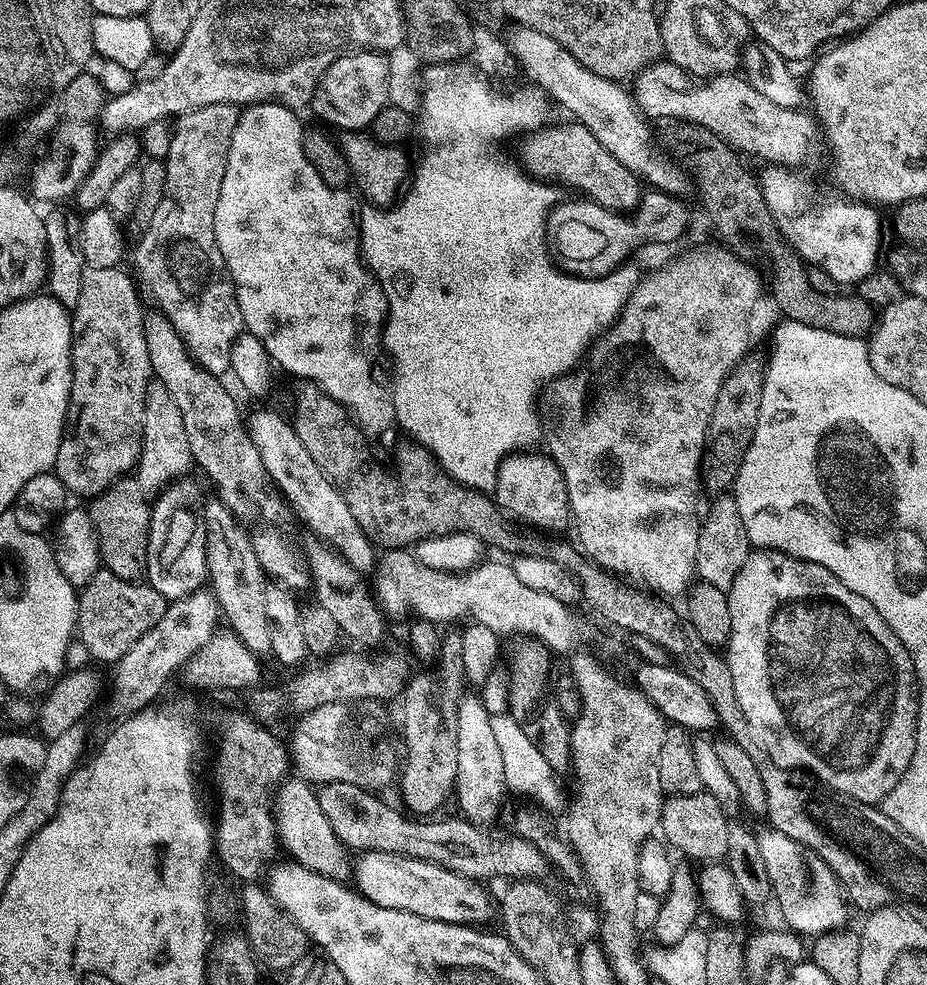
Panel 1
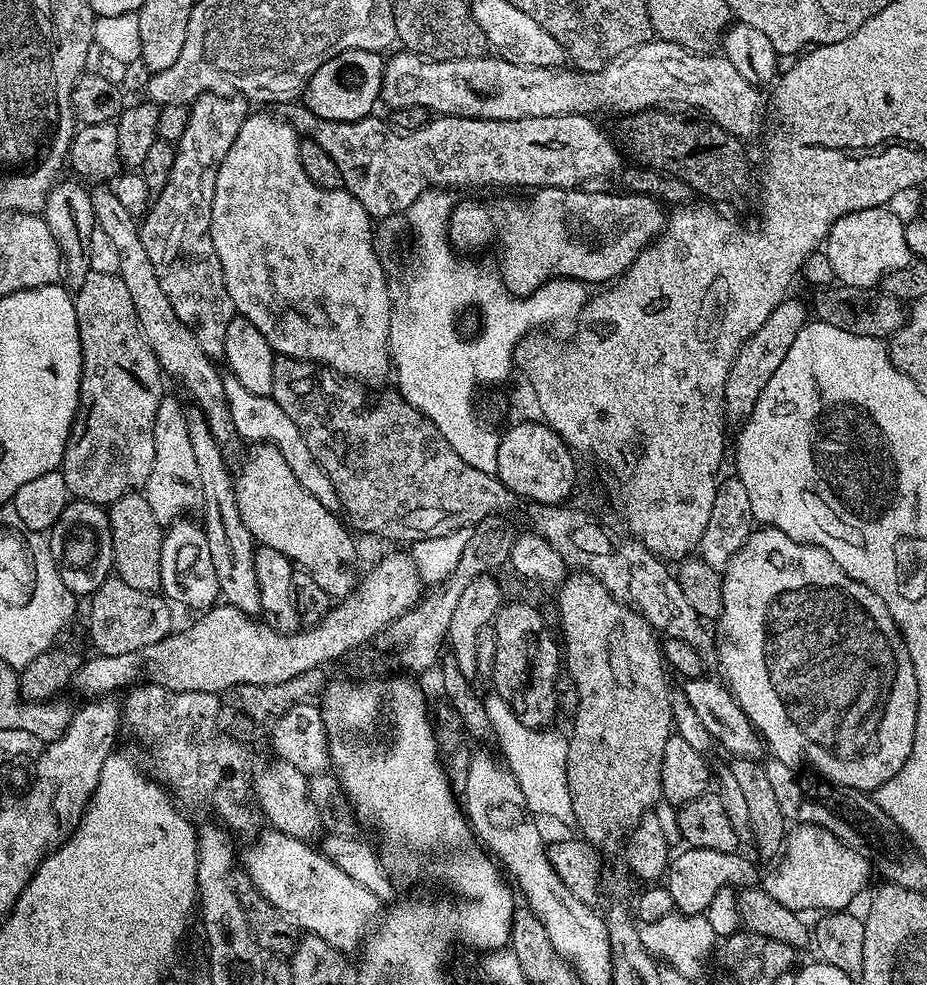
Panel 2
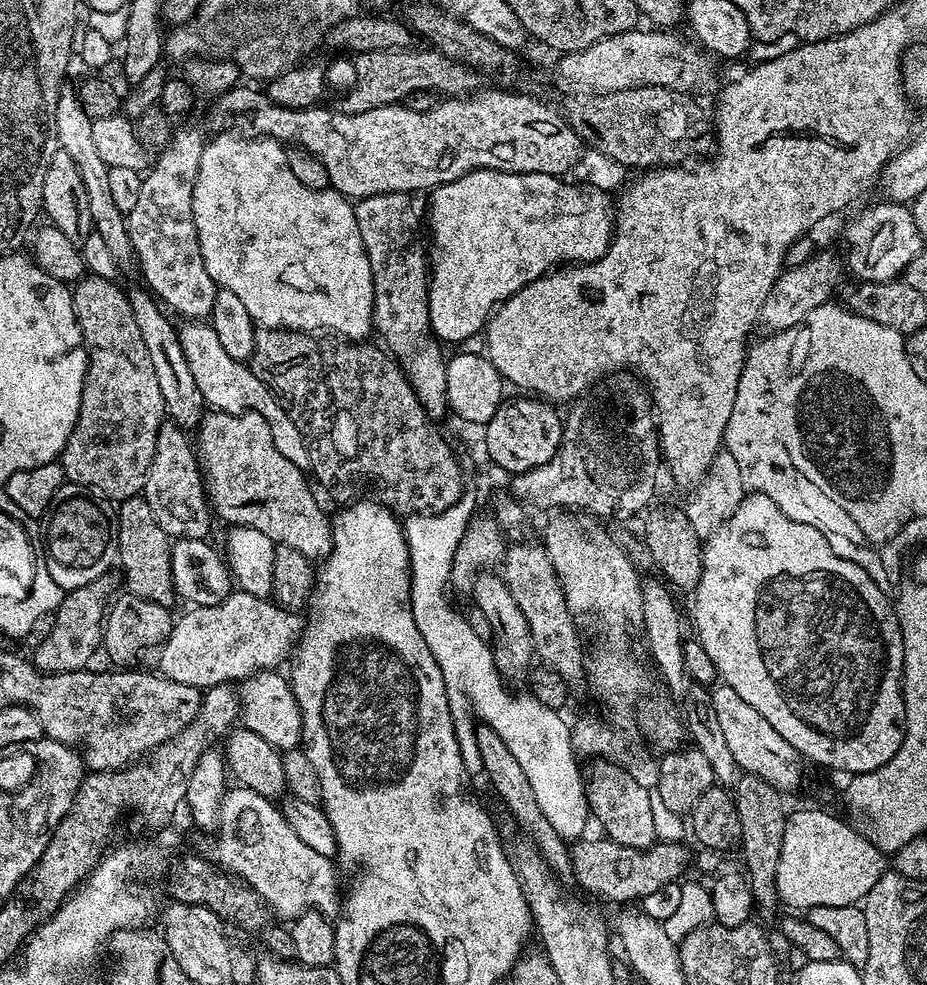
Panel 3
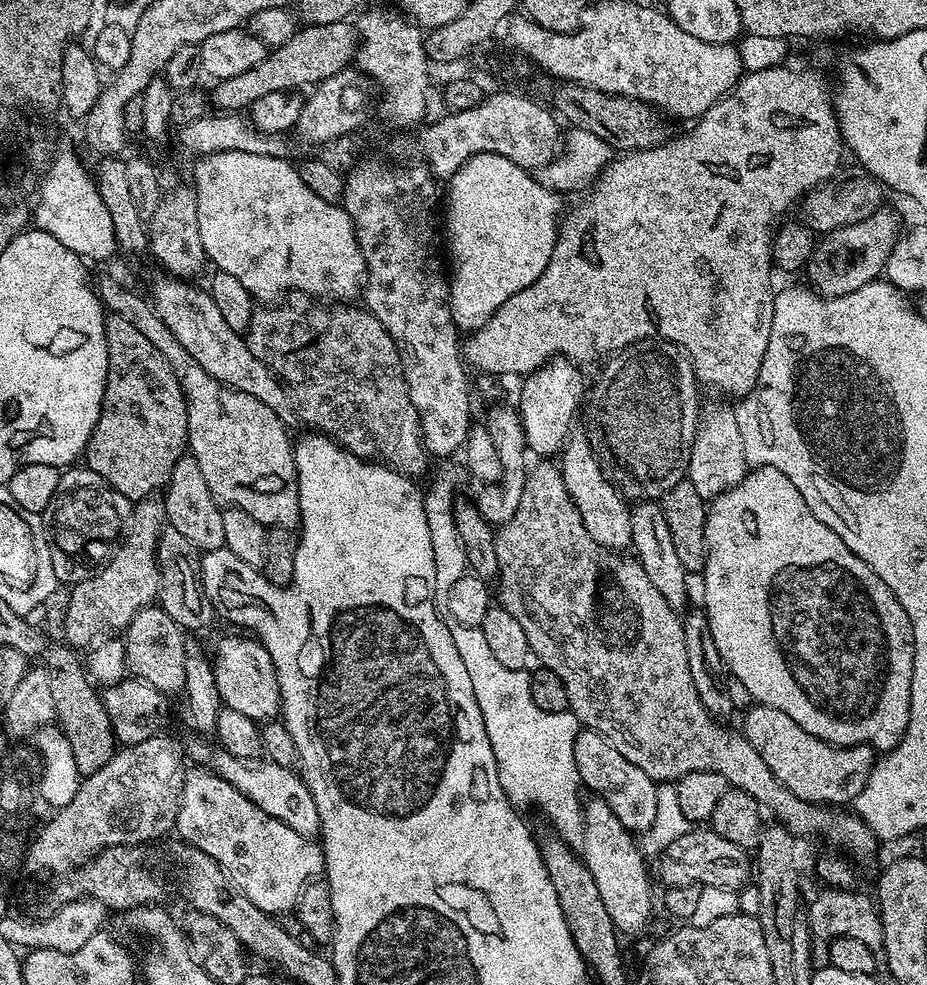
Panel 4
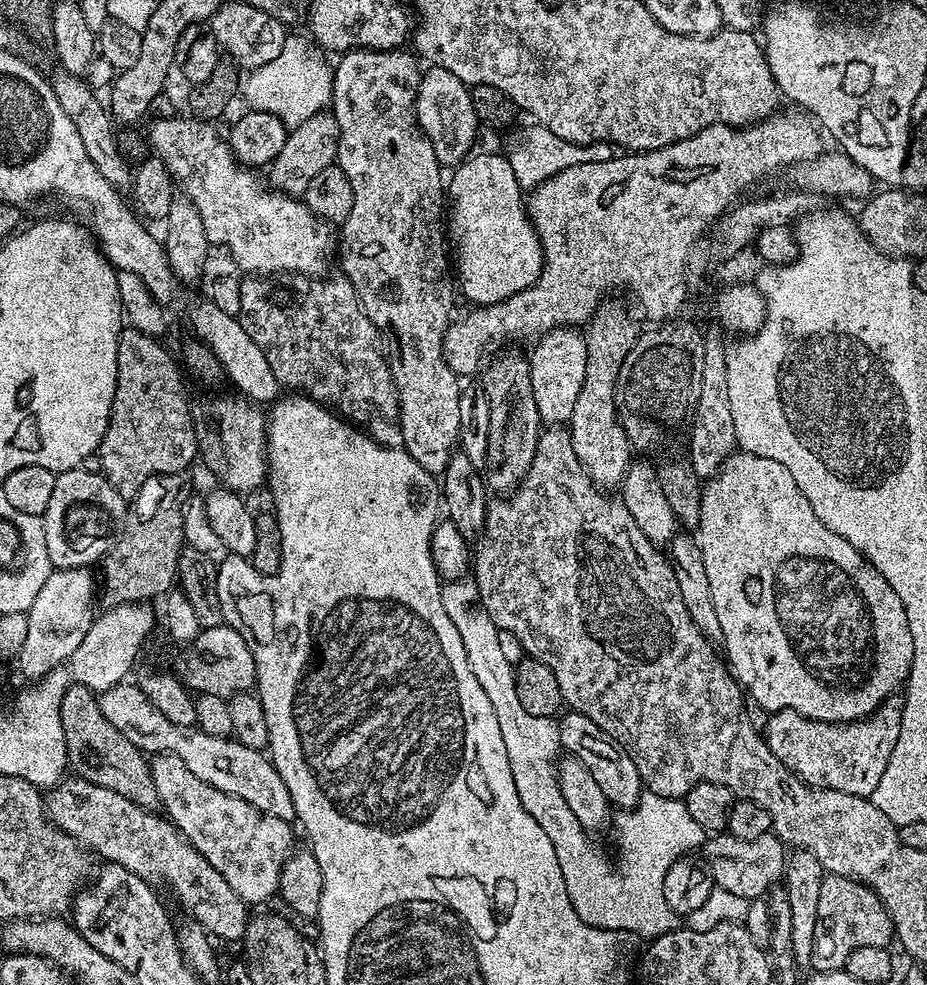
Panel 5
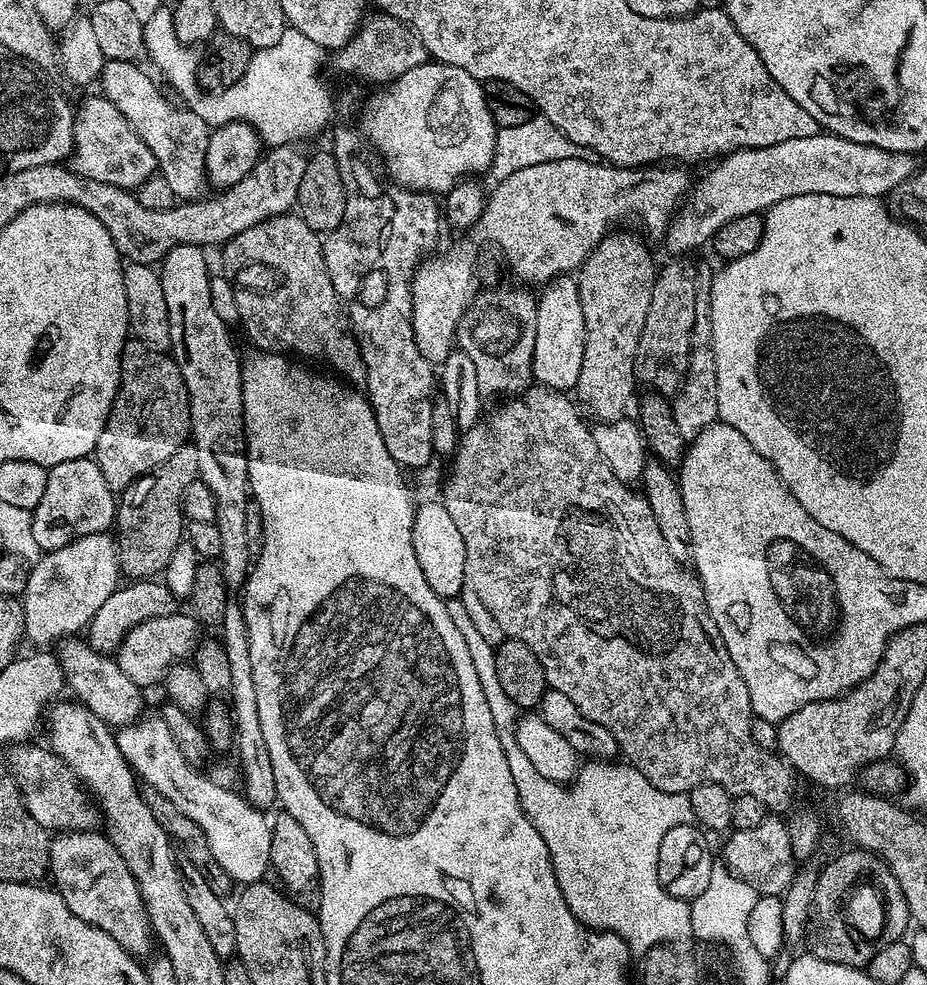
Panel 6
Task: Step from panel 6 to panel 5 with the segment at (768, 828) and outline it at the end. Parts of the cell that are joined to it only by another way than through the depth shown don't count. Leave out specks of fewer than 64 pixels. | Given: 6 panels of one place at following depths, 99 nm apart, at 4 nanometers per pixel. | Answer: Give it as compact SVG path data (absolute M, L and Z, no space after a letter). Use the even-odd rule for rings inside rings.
M727 832L715 833L704 842L703 852L703 859L713 883L745 900L759 899L767 895L783 879L786 848L775 833L748 840L734 838Z

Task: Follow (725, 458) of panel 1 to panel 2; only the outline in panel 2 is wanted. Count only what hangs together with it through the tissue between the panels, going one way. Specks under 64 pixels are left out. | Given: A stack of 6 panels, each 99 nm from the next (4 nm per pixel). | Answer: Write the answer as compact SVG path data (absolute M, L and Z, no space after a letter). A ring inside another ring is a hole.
M785 298L769 314L766 322L758 326L758 330L740 347L732 360L724 387L724 410L729 421L743 421L749 415L768 380L778 371L780 357L791 348L805 324L803 306L796 300Z

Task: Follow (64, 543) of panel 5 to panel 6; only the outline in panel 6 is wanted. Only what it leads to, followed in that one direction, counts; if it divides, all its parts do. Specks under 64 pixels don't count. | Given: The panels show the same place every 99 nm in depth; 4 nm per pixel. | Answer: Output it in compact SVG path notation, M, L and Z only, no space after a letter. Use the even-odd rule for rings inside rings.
M74 458L70 462L53 464L47 471L42 500L30 512L41 553L53 552L86 534L108 532L113 527L118 500L110 486L106 486L106 478L102 478L102 470L98 470L95 459Z

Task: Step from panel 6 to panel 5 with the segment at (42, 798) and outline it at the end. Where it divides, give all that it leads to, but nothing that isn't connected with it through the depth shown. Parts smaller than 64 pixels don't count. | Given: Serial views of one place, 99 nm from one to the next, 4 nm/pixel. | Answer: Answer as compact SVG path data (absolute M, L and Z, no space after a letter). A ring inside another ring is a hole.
M83 778L72 779L76 780L60 780L51 789L52 797L45 799L44 810L54 827L62 829L97 857L105 856L105 861L126 866L126 870L146 881L165 880L172 884L177 902L207 933L224 940L243 941L250 919L249 905L230 890L230 882L206 862L202 853L177 831L175 824L163 815L147 812L106 786Z

